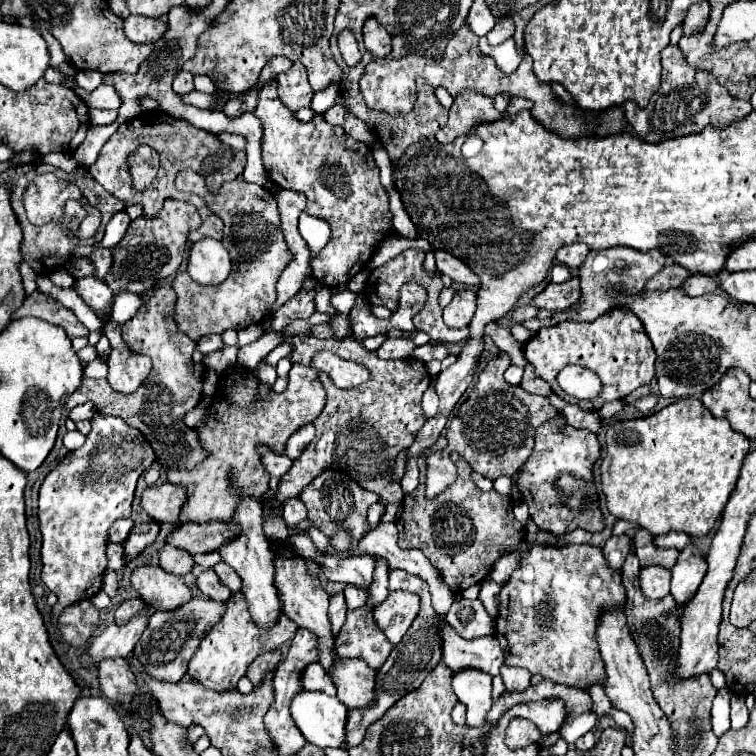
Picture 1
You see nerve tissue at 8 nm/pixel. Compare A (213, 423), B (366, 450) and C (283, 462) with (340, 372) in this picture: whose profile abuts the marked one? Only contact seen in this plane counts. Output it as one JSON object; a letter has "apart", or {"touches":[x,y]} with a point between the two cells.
{"A":{"touches":[313,369]},"B":{"touches":[343,359]},"C":"apart"}

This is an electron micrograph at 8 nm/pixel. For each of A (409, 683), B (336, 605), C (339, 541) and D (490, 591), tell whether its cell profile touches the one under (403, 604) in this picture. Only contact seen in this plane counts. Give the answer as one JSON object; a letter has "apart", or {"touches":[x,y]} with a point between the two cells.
{"A":{"touches":[412,593]},"B":"apart","C":"apart","D":"apart"}

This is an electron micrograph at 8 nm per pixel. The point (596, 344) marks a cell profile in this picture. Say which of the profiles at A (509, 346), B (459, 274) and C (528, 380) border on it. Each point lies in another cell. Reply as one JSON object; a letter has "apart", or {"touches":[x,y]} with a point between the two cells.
{"A":{"touches":[524,353]},"B":"apart","C":{"touches":[534,371]}}

